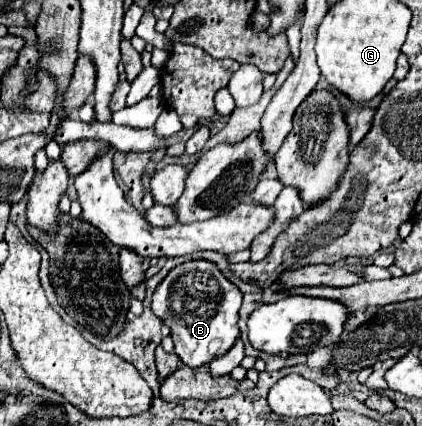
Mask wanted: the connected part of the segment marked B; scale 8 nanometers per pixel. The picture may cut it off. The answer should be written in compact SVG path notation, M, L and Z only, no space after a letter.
M191 260L173 268L153 294L153 314L165 322L175 342L175 354L185 366L199 368L223 356L239 338L237 312L243 294L229 282L221 270L207 260Z

